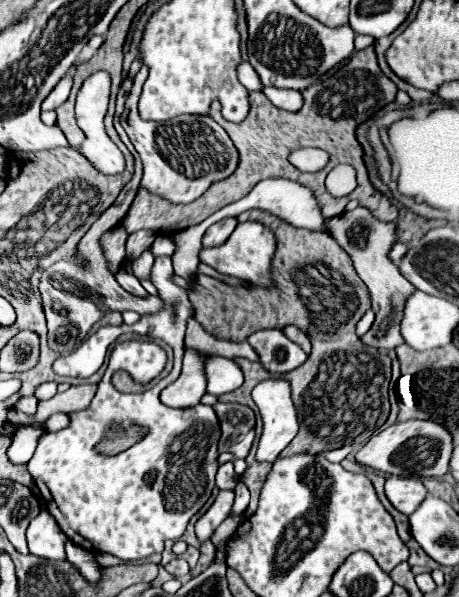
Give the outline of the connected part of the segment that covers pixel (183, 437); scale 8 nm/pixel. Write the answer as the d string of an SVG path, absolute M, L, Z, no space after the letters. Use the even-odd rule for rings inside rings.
M156 257L154 267L152 267L152 283L158 287L160 299L164 301L166 309L160 311L158 315L144 315L140 317L138 323L134 325L118 325L118 327L100 327L94 336L95 339L86 339L72 353L62 355L54 361L54 371L58 375L64 377L86 377L90 373L96 373L102 367L102 359L106 359L108 347L116 341L123 333L146 333L146 337L160 337L164 339L164 343L168 343L174 351L173 366L164 377L160 379L152 389L134 395L128 393L120 393L118 389L108 389L108 373L102 377L102 381L98 383L98 391L90 403L88 409L78 411L78 413L70 413L70 425L62 431L44 435L36 447L34 457L28 461L28 471L34 477L46 507L50 511L50 515L56 519L56 523L60 525L60 529L64 531L64 535L80 545L86 551L96 551L96 553L110 553L114 557L120 557L122 561L138 561L144 559L152 553L162 553L164 549L164 541L176 541L184 535L188 521L192 519L194 513L198 513L202 509L202 505L210 499L212 489L216 487L216 471L218 471L218 439L220 439L220 425L216 419L216 413L212 407L208 405L194 405L188 409L168 409L160 403L158 395L160 391L174 382L182 369L182 361L184 357L184 331L186 331L186 319L194 313L190 301L188 301L188 293L184 289L180 289L178 285L172 283L172 261L170 257ZM136 419L138 423L144 423L150 427L150 433L144 441L136 443L134 447L130 447L128 451L122 451L116 457L104 457L98 455L94 451L94 445L98 439L102 439L106 427L112 421L132 421ZM148 489L148 505L136 505L140 501L140 497L146 493Z

